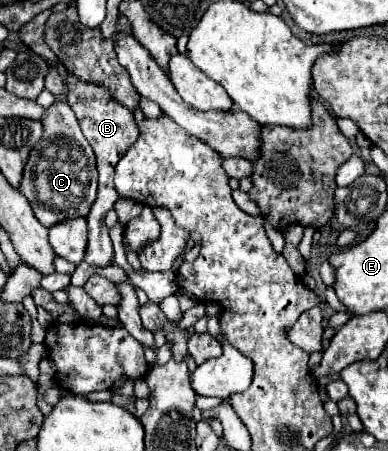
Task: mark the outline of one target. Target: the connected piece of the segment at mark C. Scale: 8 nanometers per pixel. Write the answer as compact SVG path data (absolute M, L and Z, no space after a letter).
M56 100L56 104L48 108L48 118L44 118L42 124L44 138L32 148L32 158L28 160L20 192L30 200L36 218L50 228L56 222L88 214L96 200L98 170L96 154L84 138L72 108L64 100Z

